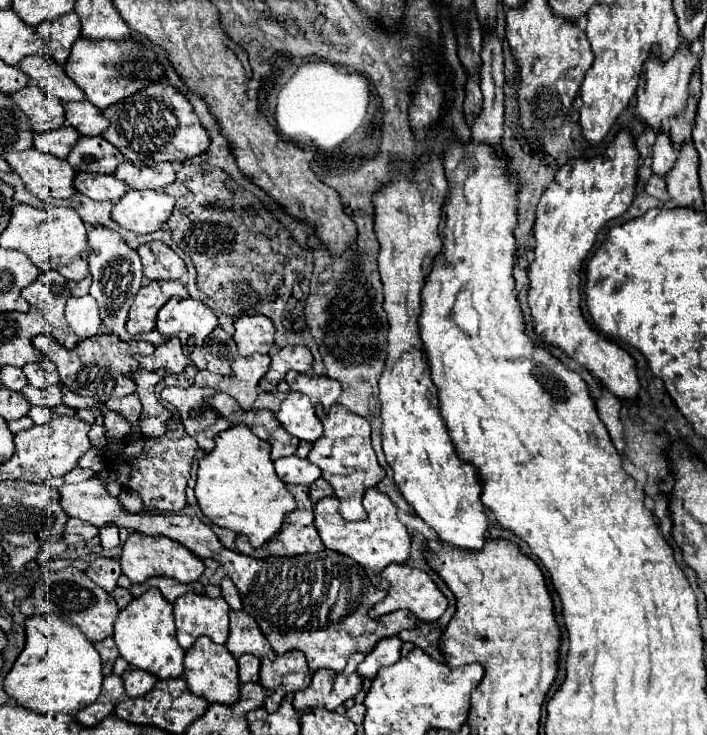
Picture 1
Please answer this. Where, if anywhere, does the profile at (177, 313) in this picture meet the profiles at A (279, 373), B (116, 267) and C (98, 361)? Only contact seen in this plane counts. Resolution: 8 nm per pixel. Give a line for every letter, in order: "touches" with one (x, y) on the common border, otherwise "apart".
A: apart
B: touches (162, 334)
C: apart

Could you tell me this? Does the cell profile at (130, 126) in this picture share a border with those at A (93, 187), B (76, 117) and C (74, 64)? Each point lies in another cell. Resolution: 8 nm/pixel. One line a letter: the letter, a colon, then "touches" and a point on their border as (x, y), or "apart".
A: apart
B: touches (108, 120)
C: touches (133, 93)

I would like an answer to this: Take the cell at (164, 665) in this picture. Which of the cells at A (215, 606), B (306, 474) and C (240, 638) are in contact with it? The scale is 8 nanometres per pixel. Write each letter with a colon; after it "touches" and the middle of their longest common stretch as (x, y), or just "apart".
A: touches (175, 630)
B: apart
C: apart

